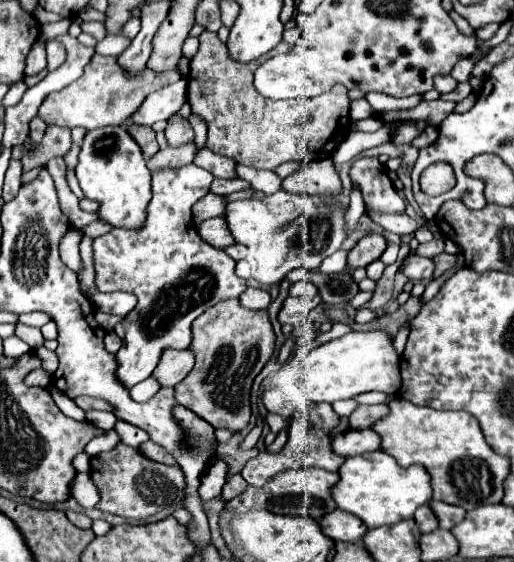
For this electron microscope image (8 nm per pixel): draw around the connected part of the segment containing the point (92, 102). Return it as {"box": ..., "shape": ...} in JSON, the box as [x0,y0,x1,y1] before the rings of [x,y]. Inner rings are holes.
{"box":[38,54,180,130],"shape":[[[94,54],[90,64],[84,68],[84,74],[76,82],[44,98],[44,102],[38,108],[38,116],[48,126],[62,126],[62,128],[82,126],[84,130],[96,130],[102,126],[118,126],[132,116],[132,112],[144,102],[148,94],[175,83],[180,78],[180,74],[176,71],[166,71],[160,76],[146,70],[144,76],[140,76],[140,80],[128,80],[124,76],[124,70],[116,64],[114,56],[104,58]]]}

